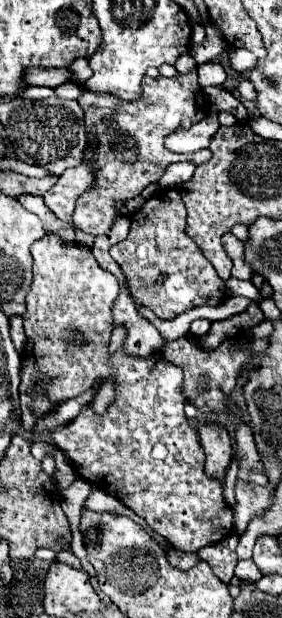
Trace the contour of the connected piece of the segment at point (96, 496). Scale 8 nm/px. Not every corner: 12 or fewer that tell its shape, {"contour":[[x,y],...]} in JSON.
{"contour":[[93,490],[83,502],[85,510],[121,514],[139,522],[139,516],[127,510],[107,492]]}

